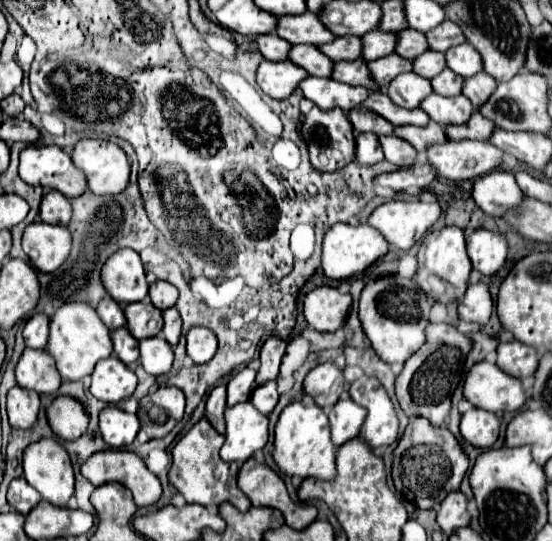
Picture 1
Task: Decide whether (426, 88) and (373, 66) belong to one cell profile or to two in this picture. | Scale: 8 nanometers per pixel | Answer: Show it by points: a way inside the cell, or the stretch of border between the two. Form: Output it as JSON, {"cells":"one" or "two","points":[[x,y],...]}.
{"cells":"two","points":[[385,92],[385,90],[388,88],[388,85],[390,85],[390,83],[398,75],[400,75],[400,73],[412,72]]}

